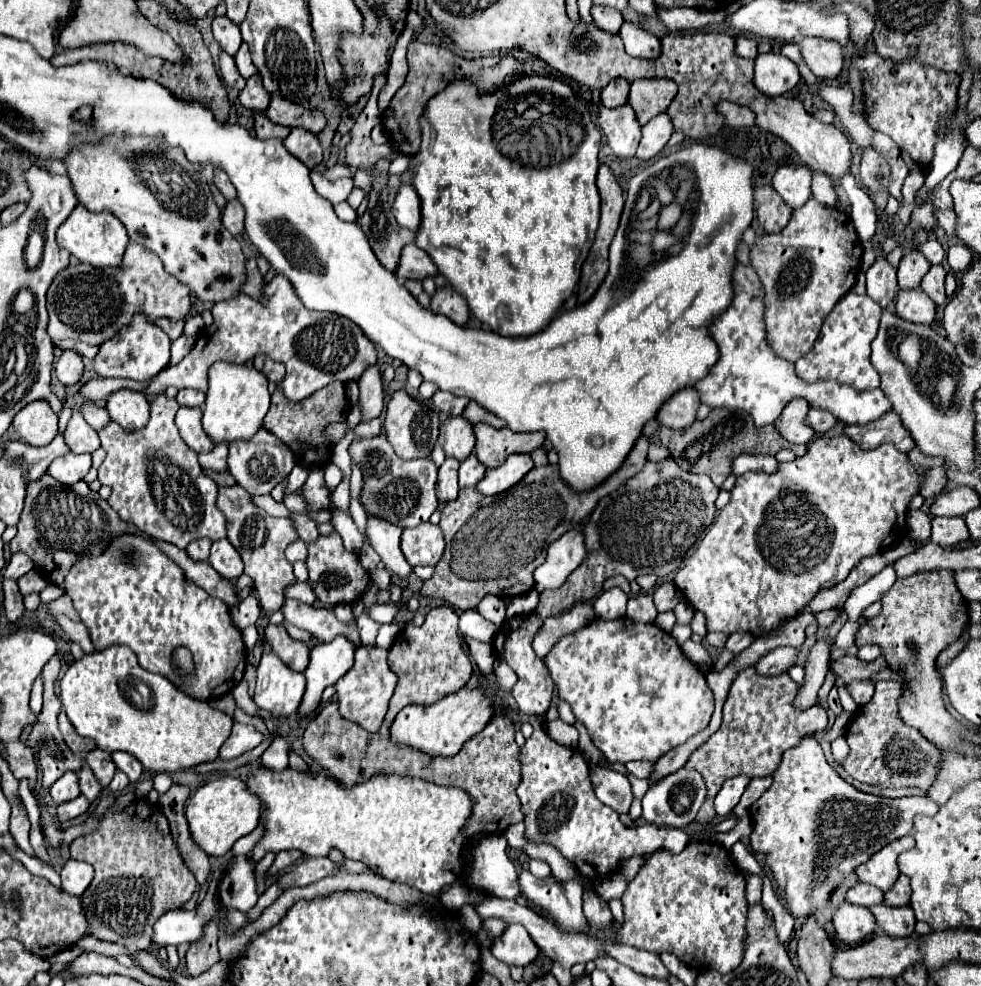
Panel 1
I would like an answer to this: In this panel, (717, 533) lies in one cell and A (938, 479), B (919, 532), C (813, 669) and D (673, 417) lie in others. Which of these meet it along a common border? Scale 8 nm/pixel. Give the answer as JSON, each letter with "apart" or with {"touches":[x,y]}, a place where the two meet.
{"A":{"touches":[921,481]},"B":{"touches":[905,523]},"C":"apart","D":"apart"}

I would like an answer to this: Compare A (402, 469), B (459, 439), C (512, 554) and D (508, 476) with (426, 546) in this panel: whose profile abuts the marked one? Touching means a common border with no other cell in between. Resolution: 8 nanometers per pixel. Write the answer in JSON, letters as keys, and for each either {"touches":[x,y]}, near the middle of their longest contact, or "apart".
{"A":{"touches":[416,526]},"B":"apart","C":{"touches":[444,545]},"D":"apart"}

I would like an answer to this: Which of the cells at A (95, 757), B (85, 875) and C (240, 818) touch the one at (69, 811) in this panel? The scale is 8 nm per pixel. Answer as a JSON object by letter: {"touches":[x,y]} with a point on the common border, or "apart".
{"A":"apart","B":"apart","C":"apart"}

